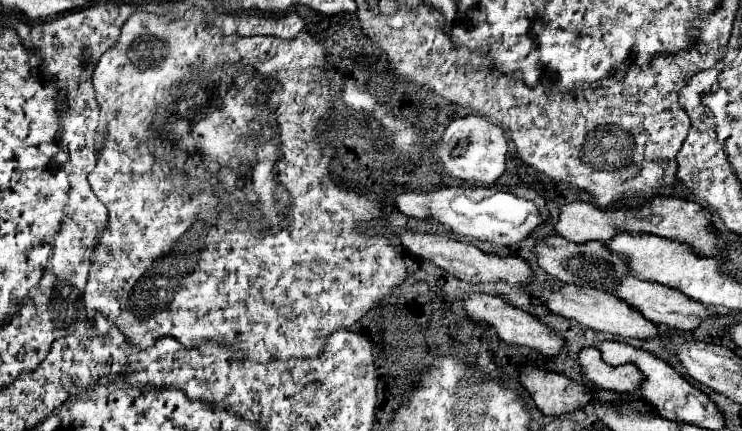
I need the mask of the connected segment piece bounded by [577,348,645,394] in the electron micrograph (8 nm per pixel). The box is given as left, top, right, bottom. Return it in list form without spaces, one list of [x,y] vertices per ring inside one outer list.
[[[583,348],[577,356],[583,376],[587,376],[595,386],[613,390],[613,392],[635,392],[641,388],[645,376],[641,376],[639,368],[635,364],[623,364],[623,366],[609,366],[601,360],[599,348]]]

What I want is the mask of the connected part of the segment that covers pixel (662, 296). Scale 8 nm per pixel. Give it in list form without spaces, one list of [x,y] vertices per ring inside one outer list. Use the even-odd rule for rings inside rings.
[[[627,276],[621,280],[617,292],[615,292],[621,300],[629,302],[633,308],[637,308],[647,320],[651,320],[657,326],[669,326],[669,328],[677,328],[677,330],[697,330],[701,326],[701,322],[715,318],[717,312],[711,312],[707,306],[703,306],[701,302],[689,300],[683,292],[677,292],[677,288],[669,288],[669,286],[661,286],[657,282],[643,282],[635,276]]]

